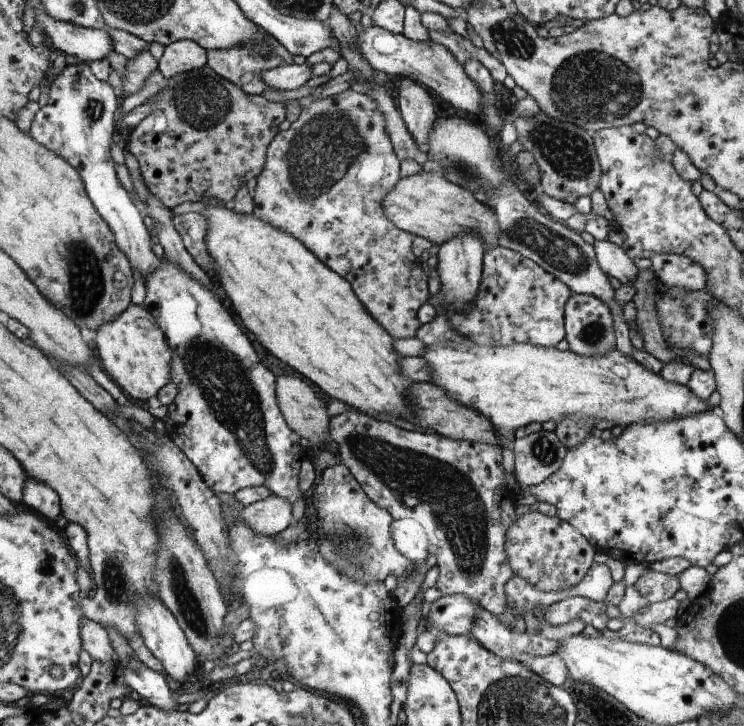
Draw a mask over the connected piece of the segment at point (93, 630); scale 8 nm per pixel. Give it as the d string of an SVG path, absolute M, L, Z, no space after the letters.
M84 617L81 626L82 647L94 660L108 662L117 660L117 654L110 641L107 630L100 623Z

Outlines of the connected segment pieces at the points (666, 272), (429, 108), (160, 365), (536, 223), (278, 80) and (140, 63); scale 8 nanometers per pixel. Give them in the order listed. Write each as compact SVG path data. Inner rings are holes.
M676 253L654 254L651 270L661 287L678 287L690 291L702 291L707 283L706 271L701 264L691 261L687 256Z
M410 77L400 78L398 108L408 132L424 148L433 122L437 120L434 102L428 90Z
M132 303L116 320L103 324L96 334L95 348L102 369L134 400L148 401L170 380L172 350L158 321L142 305Z
M509 179L499 189L489 193L488 206L494 209L499 218L501 235L496 244L500 247L519 252L522 256L533 260L546 272L556 274L570 288L572 294L588 293L605 302L612 312L615 347L626 356L632 356L634 348L629 336L630 326L623 318L623 308L615 299L615 289L610 285L608 275L598 264L595 248L584 241L584 238L549 214L538 211L538 205L527 192L520 191L514 180Z
M280 64L272 70L263 72L263 80L270 88L278 90L294 90L300 88L303 84L314 77L312 68L306 64Z
M148 48L138 53L132 60L128 61L125 75L121 77L122 88L116 88L120 95L135 94L139 92L146 80L152 76L152 72L158 69L158 61L149 52Z

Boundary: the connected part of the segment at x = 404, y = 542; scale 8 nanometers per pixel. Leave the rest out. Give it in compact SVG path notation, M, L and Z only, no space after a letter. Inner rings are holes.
M396 519L391 524L395 547L410 563L422 564L429 555L429 536L426 529L414 519Z

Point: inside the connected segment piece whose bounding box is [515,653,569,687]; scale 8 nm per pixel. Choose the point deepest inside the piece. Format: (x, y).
(552, 668)

